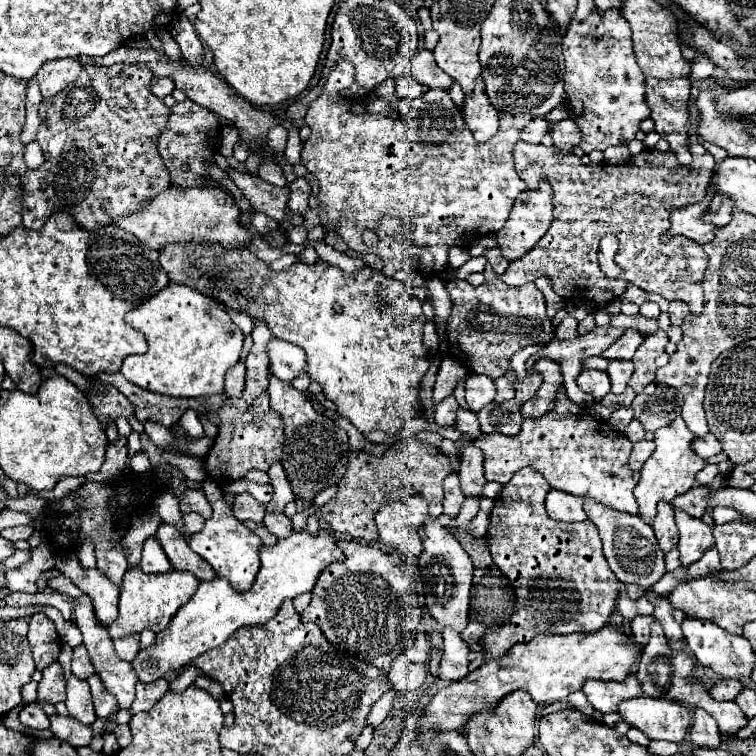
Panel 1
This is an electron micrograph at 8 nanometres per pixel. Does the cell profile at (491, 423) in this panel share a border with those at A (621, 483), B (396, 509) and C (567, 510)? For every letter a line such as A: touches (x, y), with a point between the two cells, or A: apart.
A: touches (504, 434)
B: apart
C: apart

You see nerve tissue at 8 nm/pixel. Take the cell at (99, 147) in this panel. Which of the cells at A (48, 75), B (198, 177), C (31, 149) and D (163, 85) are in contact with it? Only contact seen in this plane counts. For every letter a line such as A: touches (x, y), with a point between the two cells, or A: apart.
A: touches (66, 86)
B: touches (160, 152)
C: touches (42, 155)
D: touches (152, 92)

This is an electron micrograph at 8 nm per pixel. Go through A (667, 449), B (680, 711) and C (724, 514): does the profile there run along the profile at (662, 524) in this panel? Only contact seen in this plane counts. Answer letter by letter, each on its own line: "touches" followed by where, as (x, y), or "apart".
A: touches (656, 510)
B: apart
C: apart

